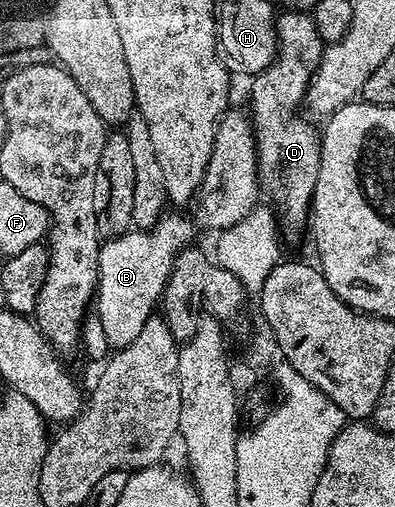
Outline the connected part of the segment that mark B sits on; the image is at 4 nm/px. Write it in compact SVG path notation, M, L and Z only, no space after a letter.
M165 213L148 231L131 229L116 239L105 239L100 245L100 283L96 286L94 315L100 319L109 348L119 349L130 345L138 333L142 333L142 325L157 310L161 302L164 286L172 272L172 261L181 250L193 242L192 223L184 215Z

